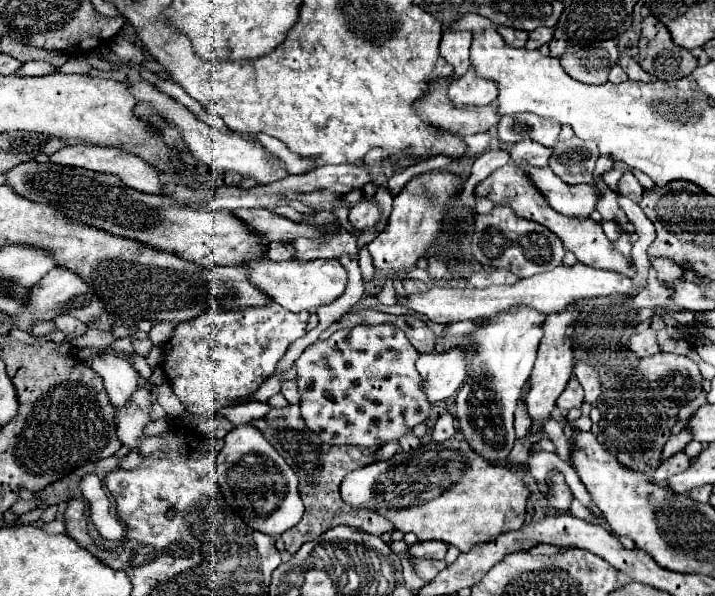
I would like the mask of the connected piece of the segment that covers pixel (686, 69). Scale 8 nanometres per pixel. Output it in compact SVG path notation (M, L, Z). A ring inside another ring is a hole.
M654 16L642 18L642 32L638 42L638 64L654 78L674 84L678 78L690 76L698 66L696 58L676 46L670 32Z

